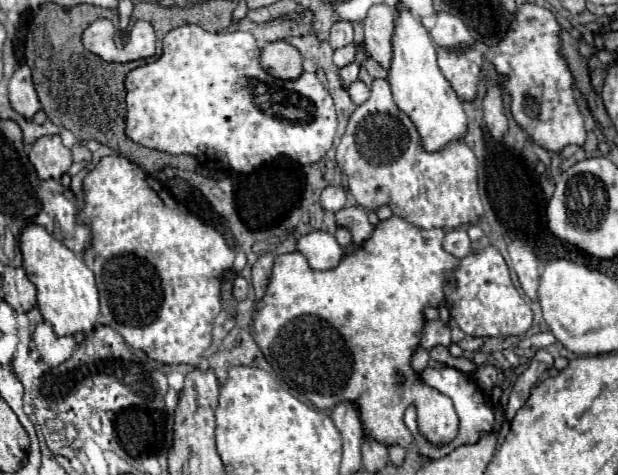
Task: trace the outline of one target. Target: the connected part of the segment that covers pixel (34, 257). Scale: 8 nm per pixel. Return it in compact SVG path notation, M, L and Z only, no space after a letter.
M26 225L20 231L20 251L22 251L22 267L28 273L28 279L36 285L38 295L38 309L44 317L46 323L50 323L54 327L54 331L62 337L62 335L74 335L74 333L90 333L96 325L98 325L98 289L94 283L94 273L84 265L84 261L72 253L66 245L62 245L60 241L56 241L42 225Z

